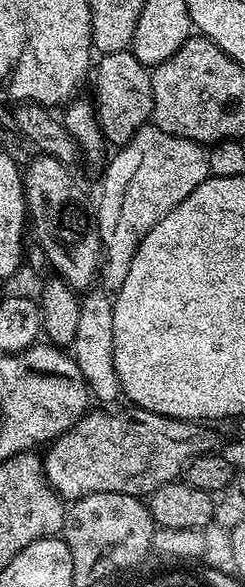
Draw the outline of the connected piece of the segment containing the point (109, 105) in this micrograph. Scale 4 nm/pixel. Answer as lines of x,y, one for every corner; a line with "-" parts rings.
121,50
103,54
93,63
94,95
92,101
98,111
98,123
103,139
117,148
128,144
136,136
139,128
151,121
154,113
151,71
140,60
136,60
133,50

